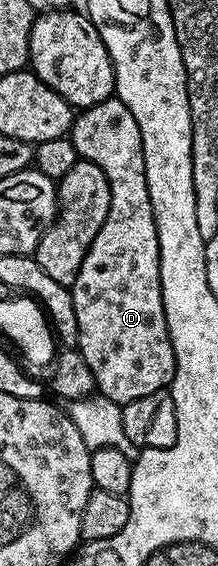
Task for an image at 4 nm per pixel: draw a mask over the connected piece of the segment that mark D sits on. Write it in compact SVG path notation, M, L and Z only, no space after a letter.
M113 98L77 111L72 121L70 139L79 159L94 162L94 166L106 174L112 191L106 222L102 222L98 238L90 242L90 250L86 250L78 278L74 278L70 289L74 318L78 318L76 344L82 358L86 358L86 366L90 366L90 374L94 374L96 392L123 406L155 392L164 392L176 373L176 359L162 306L160 251L154 210L150 206L150 190L146 186L142 134L138 130L138 122L134 122L134 114L126 110L119 98Z

